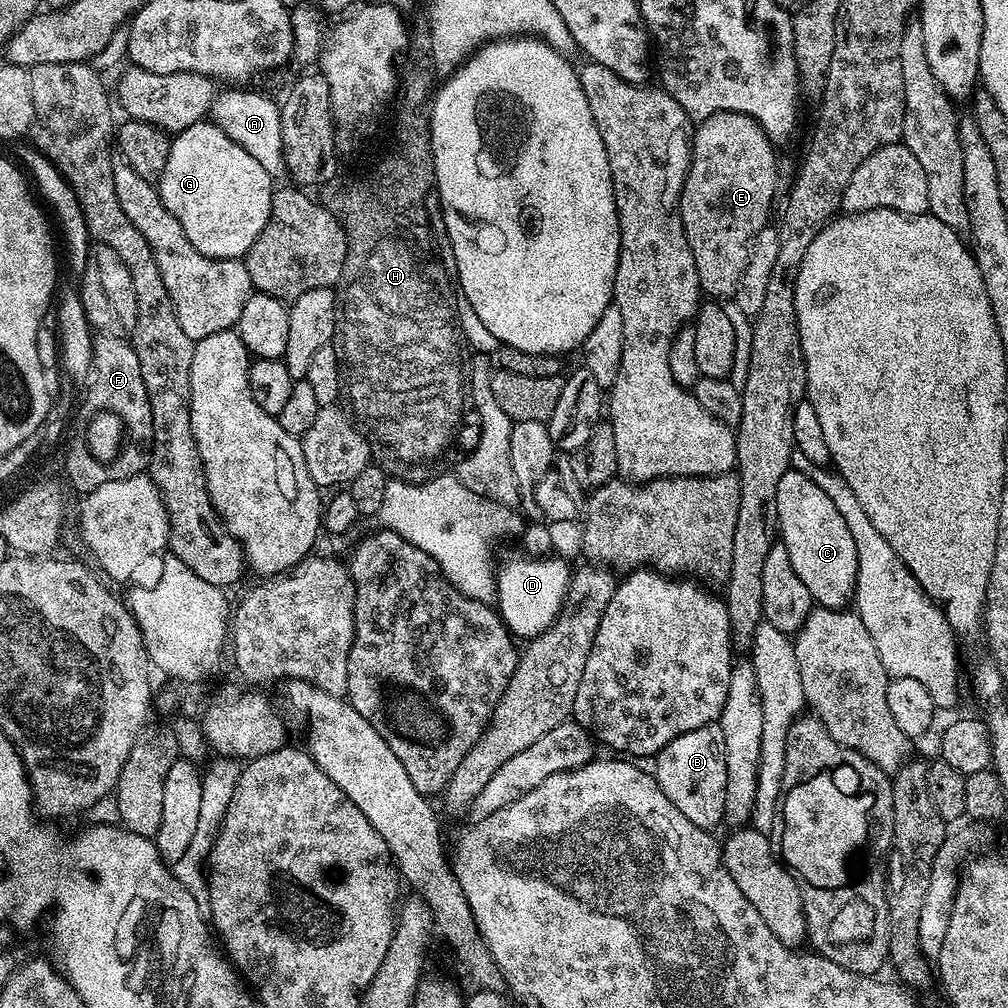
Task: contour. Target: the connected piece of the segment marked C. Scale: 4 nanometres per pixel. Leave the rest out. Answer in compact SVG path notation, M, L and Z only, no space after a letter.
M790 470L786 474L782 474L782 479L778 481L778 498L776 499L776 523L778 525L778 536L782 543L786 546L786 554L790 554L790 562L794 565L794 574L798 574L798 578L802 578L806 590L810 590L813 601L817 605L824 608L848 608L853 603L856 595L856 579L858 578L858 550L854 550L854 538L850 535L850 530L846 526L846 518L842 518L842 514L838 514L838 506L834 506L834 498L830 498L830 494L826 494L826 490L822 490L822 486L818 486L812 481L811 475L807 471L796 472Z

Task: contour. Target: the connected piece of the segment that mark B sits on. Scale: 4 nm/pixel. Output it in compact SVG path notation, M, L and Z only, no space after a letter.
M719 723L698 726L698 730L690 730L686 734L678 734L674 742L670 742L654 757L654 775L662 794L694 822L699 828L715 829L716 823L724 820L724 807L726 806L726 742L722 742L722 730Z

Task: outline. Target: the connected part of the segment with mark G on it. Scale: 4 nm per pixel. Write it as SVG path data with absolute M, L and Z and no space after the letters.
M200 120L194 126L172 136L170 158L166 160L166 170L162 170L158 181L160 197L170 214L178 218L186 238L194 245L194 250L219 260L239 260L244 258L254 245L258 234L262 233L271 214L271 198L274 181L261 164L251 154L246 154L234 138L227 136L215 122Z

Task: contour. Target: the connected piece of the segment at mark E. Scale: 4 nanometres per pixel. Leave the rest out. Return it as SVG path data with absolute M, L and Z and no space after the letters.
M719 112L695 125L679 214L705 297L735 297L746 270L748 246L769 223L768 211L776 196L775 151L762 126L746 114Z

